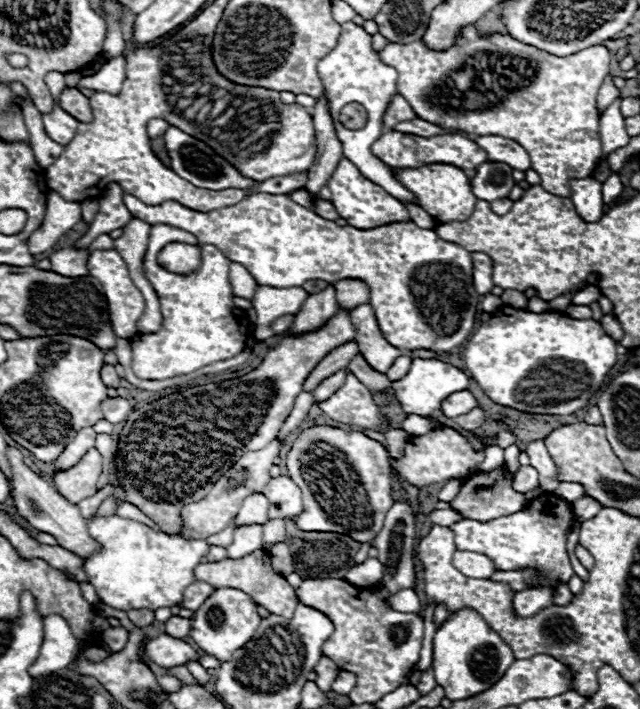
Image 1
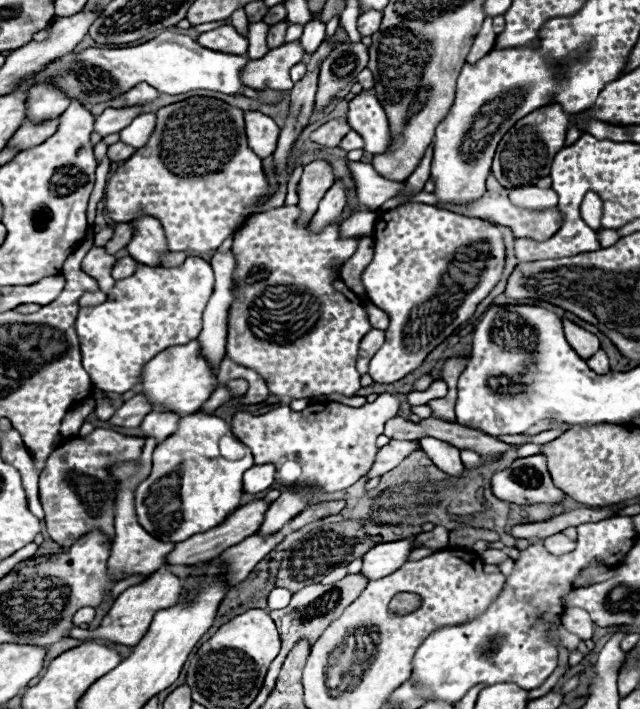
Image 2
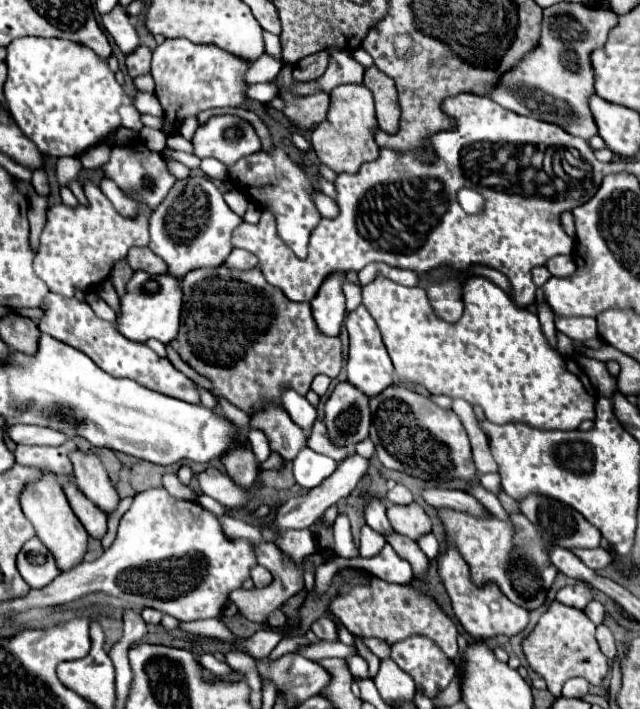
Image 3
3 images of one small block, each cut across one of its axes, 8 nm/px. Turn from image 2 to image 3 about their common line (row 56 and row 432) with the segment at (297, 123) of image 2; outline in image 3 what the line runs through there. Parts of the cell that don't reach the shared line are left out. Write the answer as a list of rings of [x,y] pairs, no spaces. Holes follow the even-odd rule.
[[[316,420],[316,422],[314,422],[314,426],[312,426],[310,432],[308,432],[308,442],[306,442],[306,444],[308,444],[308,448],[312,448],[312,450],[316,450],[316,452],[334,458],[336,462],[340,462],[342,458],[348,456],[348,450],[342,450],[342,448],[334,446],[334,444],[326,438],[326,426],[324,426],[322,420]]]

